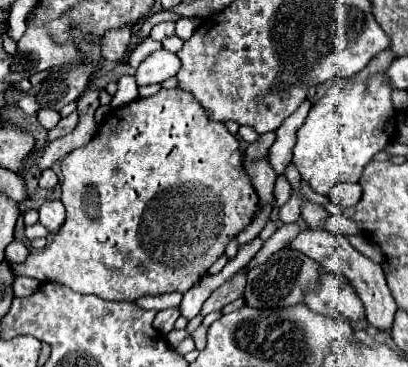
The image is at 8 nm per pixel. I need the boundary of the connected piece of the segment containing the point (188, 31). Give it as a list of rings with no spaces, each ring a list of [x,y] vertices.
[[[180,18],[176,22],[176,36],[180,36],[182,40],[188,40],[194,34],[194,30],[198,28],[198,24],[200,24],[198,18]]]

